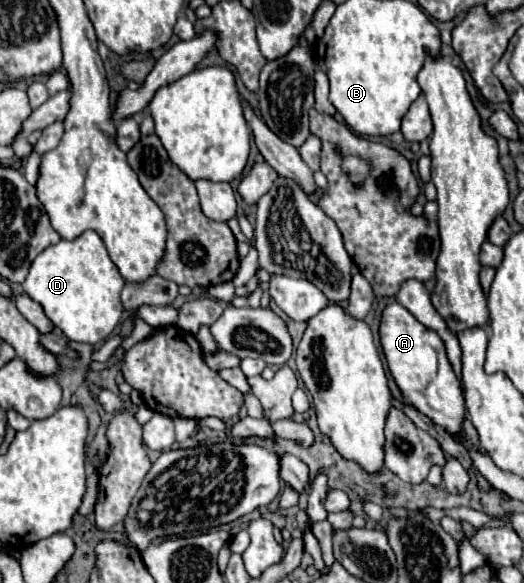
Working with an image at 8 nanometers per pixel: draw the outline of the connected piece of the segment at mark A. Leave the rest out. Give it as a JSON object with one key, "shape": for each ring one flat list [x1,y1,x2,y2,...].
{"shape":[[390,303,382,313,380,343,386,355,388,369,398,389,402,391,404,399,420,413,430,417,436,425,452,433,458,441,462,441,464,437,462,423,466,419,464,395,462,395,460,379,456,377,448,361,444,341,438,337,438,333,416,321,416,317,400,303]]}

